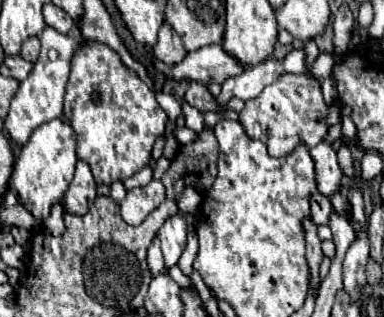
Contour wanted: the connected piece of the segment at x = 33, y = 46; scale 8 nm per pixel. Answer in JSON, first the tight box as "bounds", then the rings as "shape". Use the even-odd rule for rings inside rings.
{"bounds":[21,37,41,61],"shape":[[[31,37],[31,39],[27,39],[27,41],[23,43],[23,47],[21,47],[21,57],[27,59],[27,61],[37,61],[39,49],[41,49],[39,37]]]}

